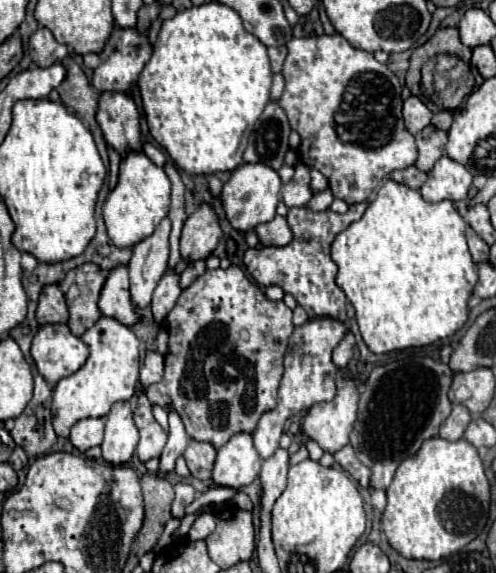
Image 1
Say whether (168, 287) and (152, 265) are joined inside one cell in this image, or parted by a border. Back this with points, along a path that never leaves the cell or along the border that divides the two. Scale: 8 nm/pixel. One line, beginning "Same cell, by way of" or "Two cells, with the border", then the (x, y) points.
Two cells, with the border (150, 306), (154, 289), (156, 289), (162, 275), (167, 270)

